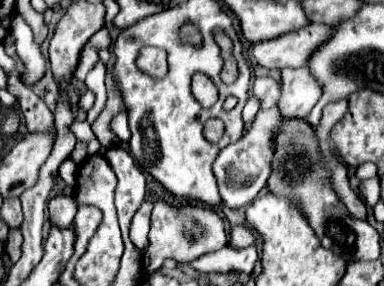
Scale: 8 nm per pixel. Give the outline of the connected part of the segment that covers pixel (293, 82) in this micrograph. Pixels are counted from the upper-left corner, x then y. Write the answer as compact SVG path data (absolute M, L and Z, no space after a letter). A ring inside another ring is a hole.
M307 67L281 71L281 111L287 117L306 118L321 97L317 81L309 77Z

